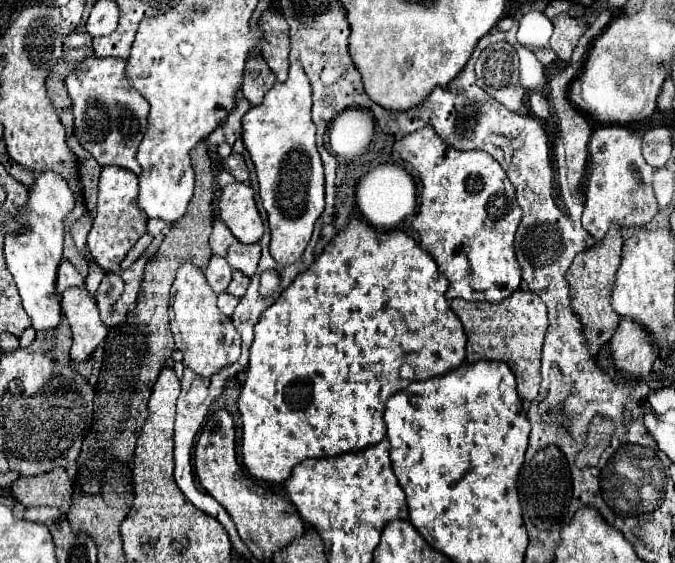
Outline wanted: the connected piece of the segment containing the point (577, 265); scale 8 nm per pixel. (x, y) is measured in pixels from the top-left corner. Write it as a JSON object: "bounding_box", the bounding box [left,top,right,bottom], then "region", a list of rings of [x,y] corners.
{"bounding_box":[566,228,622,354],"region":[[[610,228],[610,232],[600,242],[596,242],[592,248],[580,252],[574,258],[570,270],[566,272],[566,280],[568,280],[570,292],[572,292],[572,308],[582,318],[586,340],[588,340],[592,354],[598,354],[600,344],[604,344],[612,338],[612,334],[616,332],[618,322],[620,322],[620,316],[610,306],[610,290],[612,290],[614,274],[620,264],[620,254],[622,254],[622,228]]]}

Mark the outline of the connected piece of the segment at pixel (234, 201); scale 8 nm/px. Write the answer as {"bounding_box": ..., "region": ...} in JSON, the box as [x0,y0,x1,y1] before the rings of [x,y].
{"bounding_box":[218,182,264,244],"region":[[[234,182],[224,186],[218,200],[218,214],[242,244],[254,244],[264,234],[254,190],[248,184]]]}

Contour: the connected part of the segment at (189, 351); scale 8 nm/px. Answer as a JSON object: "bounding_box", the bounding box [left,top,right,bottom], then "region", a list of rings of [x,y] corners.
{"bounding_box":[170,260,240,376],"region":[[[186,260],[178,272],[172,286],[172,308],[170,308],[170,328],[174,334],[176,348],[184,354],[184,366],[188,366],[198,376],[212,376],[224,366],[234,364],[240,358],[240,334],[236,332],[232,320],[222,316],[216,306],[216,292],[206,284],[204,272]]]}

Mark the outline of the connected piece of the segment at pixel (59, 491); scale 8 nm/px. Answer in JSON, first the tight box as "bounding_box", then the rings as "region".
{"bounding_box":[12,468,72,512],"region":[[[54,468],[38,476],[22,476],[12,486],[20,504],[28,506],[56,506],[68,512],[72,498],[72,480],[64,468]]]}

